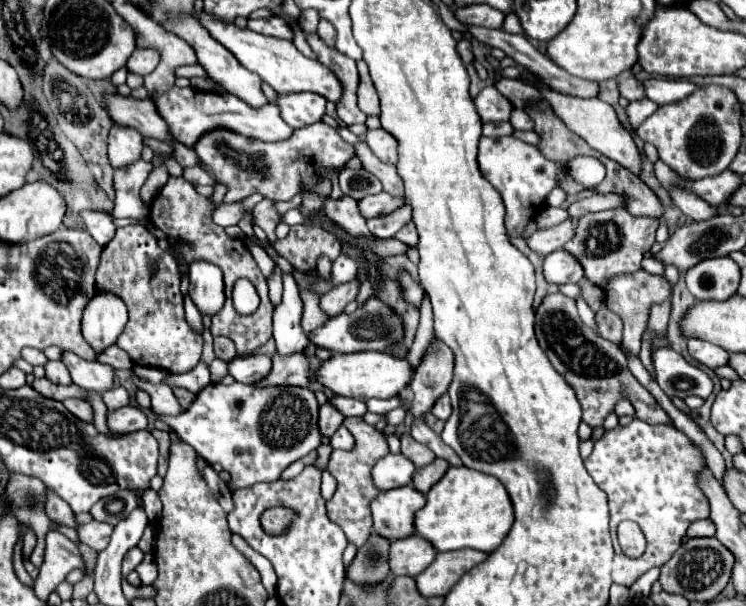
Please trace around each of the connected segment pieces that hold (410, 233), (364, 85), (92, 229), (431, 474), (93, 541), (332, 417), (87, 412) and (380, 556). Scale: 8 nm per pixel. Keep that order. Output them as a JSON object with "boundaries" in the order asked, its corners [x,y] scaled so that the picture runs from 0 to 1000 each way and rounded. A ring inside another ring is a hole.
{"boundaries":[[[[548,365],[540,378],[535,378],[532,394],[535,394],[538,401],[548,404],[548,408],[556,408],[556,404],[559,404],[559,398],[562,398],[562,391],[559,391],[559,378],[556,378],[556,368],[551,368],[551,365]]],[[[487,101],[479,104],[479,114],[481,114],[481,144],[479,144],[481,180],[489,190],[508,190],[508,160],[503,153],[500,134],[495,127],[495,114],[492,114],[492,107]]],[[[114,348],[111,351],[111,365],[117,381],[122,384],[122,391],[141,408],[151,388],[154,388],[154,368],[151,368],[151,355],[149,351],[133,351],[133,348]]],[[[583,757],[580,764],[562,771],[554,787],[554,804],[564,807],[564,814],[572,814],[597,784],[599,774],[602,774],[602,764],[597,757]]],[[[122,860],[122,863],[106,866],[103,883],[111,899],[133,909],[133,906],[143,903],[143,893],[149,886],[149,873],[151,873],[151,866],[138,866],[133,860]]],[[[441,665],[428,672],[428,711],[433,721],[444,721],[457,698],[460,698],[460,685],[452,675],[446,675]]],[[[90,658],[90,662],[84,662],[84,668],[101,688],[106,688],[109,695],[125,695],[125,675],[122,675],[122,668],[117,662],[111,662],[111,658]]],[[[500,876],[492,896],[479,906],[473,929],[465,936],[465,955],[479,965],[503,965],[516,959],[521,949],[521,903],[524,893]]]]}

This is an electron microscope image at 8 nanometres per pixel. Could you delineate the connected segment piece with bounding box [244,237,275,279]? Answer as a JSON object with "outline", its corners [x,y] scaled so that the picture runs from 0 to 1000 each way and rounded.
{"outline":[[[328,391],[330,404],[336,408],[336,414],[339,414],[339,424],[342,424],[342,431],[345,431],[345,437],[347,437],[347,444],[350,444],[350,450],[355,454],[355,460],[361,460],[363,454],[366,454],[366,444],[369,444],[369,434],[366,434],[366,427],[350,411],[350,408],[345,408],[345,404],[336,404],[336,399],[331,391]]]}

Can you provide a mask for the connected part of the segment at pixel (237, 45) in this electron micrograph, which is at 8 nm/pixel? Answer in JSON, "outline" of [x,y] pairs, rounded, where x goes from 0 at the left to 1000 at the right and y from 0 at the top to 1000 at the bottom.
{"outline":[[[269,18],[261,28],[280,51],[280,58],[286,64],[291,64],[302,81],[307,81],[318,94],[318,101],[323,101],[323,107],[328,114],[345,120],[371,153],[417,150],[417,153],[425,153],[425,157],[430,157],[430,160],[436,160],[438,167],[446,167],[446,170],[452,170],[457,163],[460,144],[457,144],[457,134],[452,130],[452,124],[444,114],[438,114],[433,104],[420,101],[420,97],[409,94],[406,87],[401,87],[398,78],[390,68],[358,61],[358,58],[342,54],[342,51],[336,51],[331,45],[323,48],[315,38],[304,38],[304,35],[296,35],[294,28],[283,28],[275,18]]]}

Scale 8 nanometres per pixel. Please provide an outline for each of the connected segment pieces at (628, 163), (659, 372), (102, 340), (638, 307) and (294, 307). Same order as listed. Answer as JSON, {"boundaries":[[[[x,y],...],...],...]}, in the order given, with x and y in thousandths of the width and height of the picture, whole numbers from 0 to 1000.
{"boundaries":[[[[720,134],[720,144],[725,150],[728,160],[733,160],[733,167],[739,167],[739,177],[744,180],[744,186],[749,186],[749,193],[755,196],[755,203],[771,216],[773,223],[779,223],[795,246],[800,246],[806,256],[816,259],[819,266],[830,269],[832,276],[843,279],[851,289],[859,289],[859,252],[849,233],[849,223],[832,206],[824,180],[814,170],[808,170],[806,163],[795,160],[795,163],[773,163],[773,160],[763,160],[755,153],[747,153],[741,147],[736,147],[733,140]]],[[[881,573],[873,579],[878,625],[897,655],[918,658],[934,652],[948,658],[956,645],[953,625],[932,602],[921,599],[910,583],[897,573]]],[[[130,483],[111,517],[111,559],[133,586],[149,573],[170,533],[170,507],[151,483]]],[[[857,444],[857,450],[849,450],[846,457],[824,457],[819,464],[819,477],[814,477],[814,507],[827,517],[835,530],[835,573],[843,576],[846,583],[857,583],[859,569],[859,553],[867,540],[867,523],[870,523],[870,507],[873,500],[886,500],[901,485],[902,474],[890,457],[875,457],[867,447]]],[[[379,450],[379,497],[366,513],[366,559],[371,563],[371,579],[377,589],[387,583],[406,579],[414,563],[403,540],[406,497],[401,490],[398,467],[393,454]]]]}

